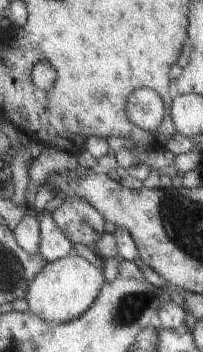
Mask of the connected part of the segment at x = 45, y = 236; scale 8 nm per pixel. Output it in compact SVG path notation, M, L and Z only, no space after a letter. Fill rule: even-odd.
M44 212L39 216L42 221L42 245L40 254L50 262L67 258L72 253L72 249L74 249L74 241L56 223L53 214Z

